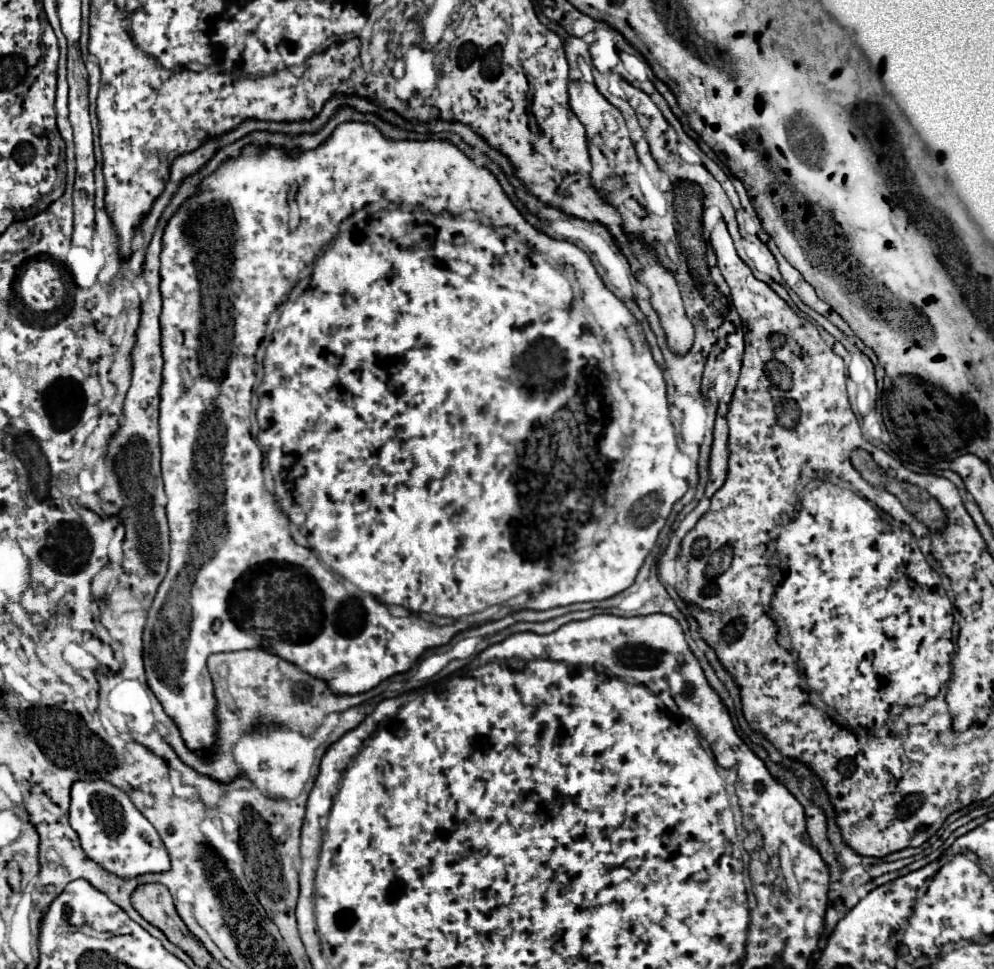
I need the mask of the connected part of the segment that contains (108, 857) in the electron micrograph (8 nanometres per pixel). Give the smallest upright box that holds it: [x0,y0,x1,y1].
[69,780,171,880]

